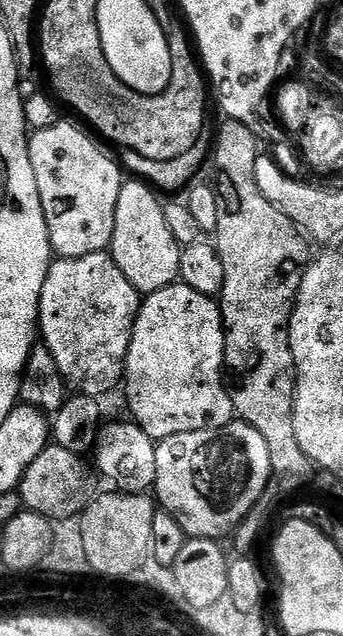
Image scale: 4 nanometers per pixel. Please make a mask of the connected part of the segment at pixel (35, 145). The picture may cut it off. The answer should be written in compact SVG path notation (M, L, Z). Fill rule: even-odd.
M61 119L53 127L34 130L27 142L29 163L33 163L37 191L45 211L51 251L59 259L110 250L113 223L117 219L117 195L121 195L125 180L120 162L116 158L114 161L98 145L100 142L86 128L83 129Z

